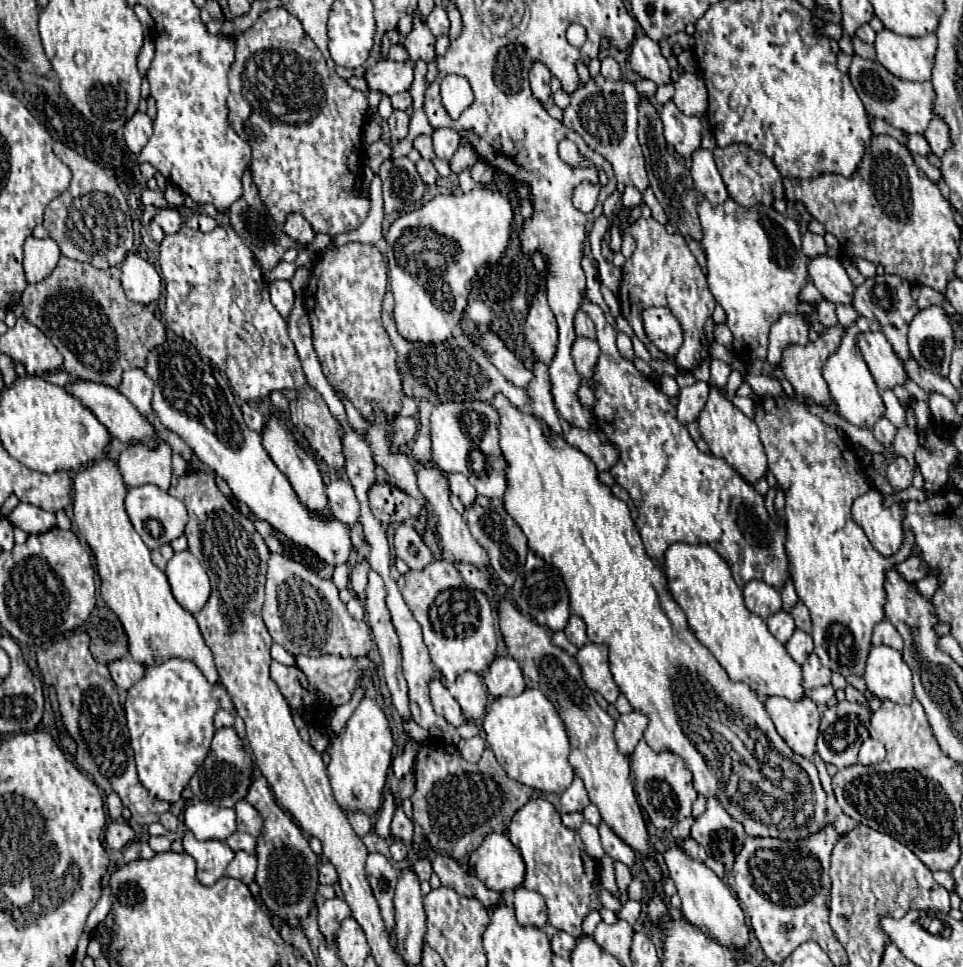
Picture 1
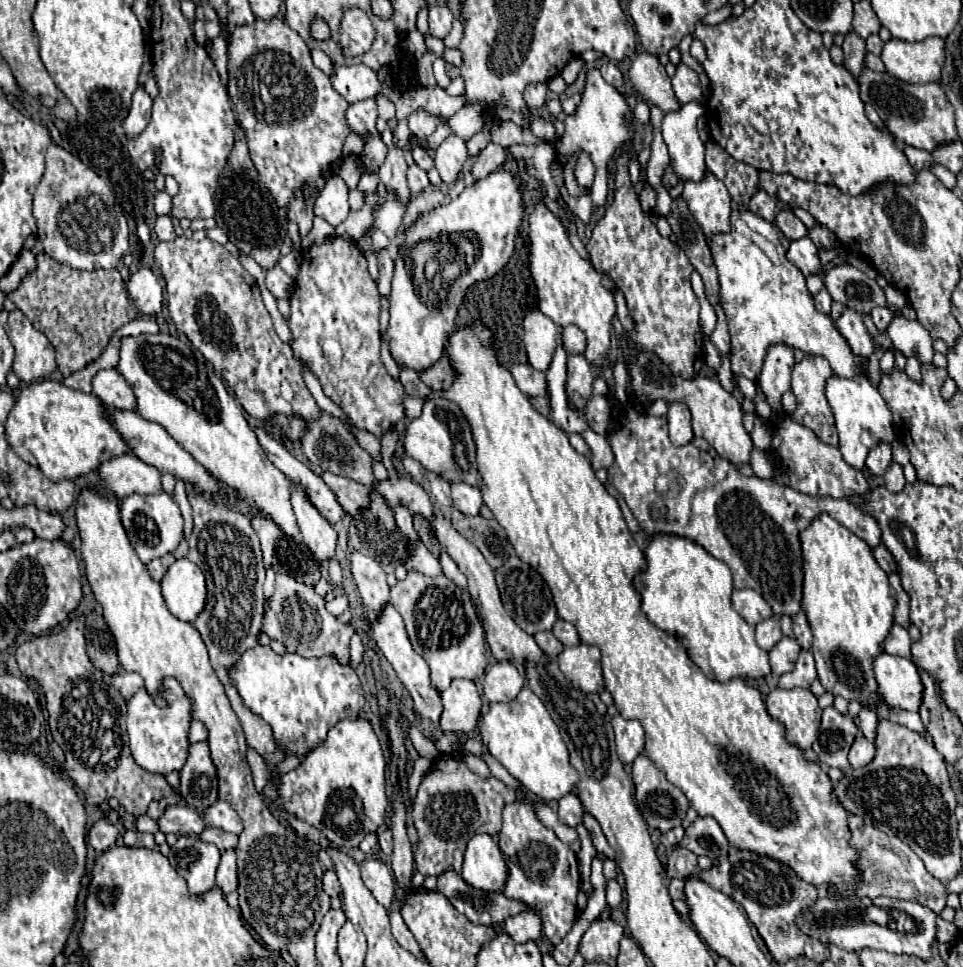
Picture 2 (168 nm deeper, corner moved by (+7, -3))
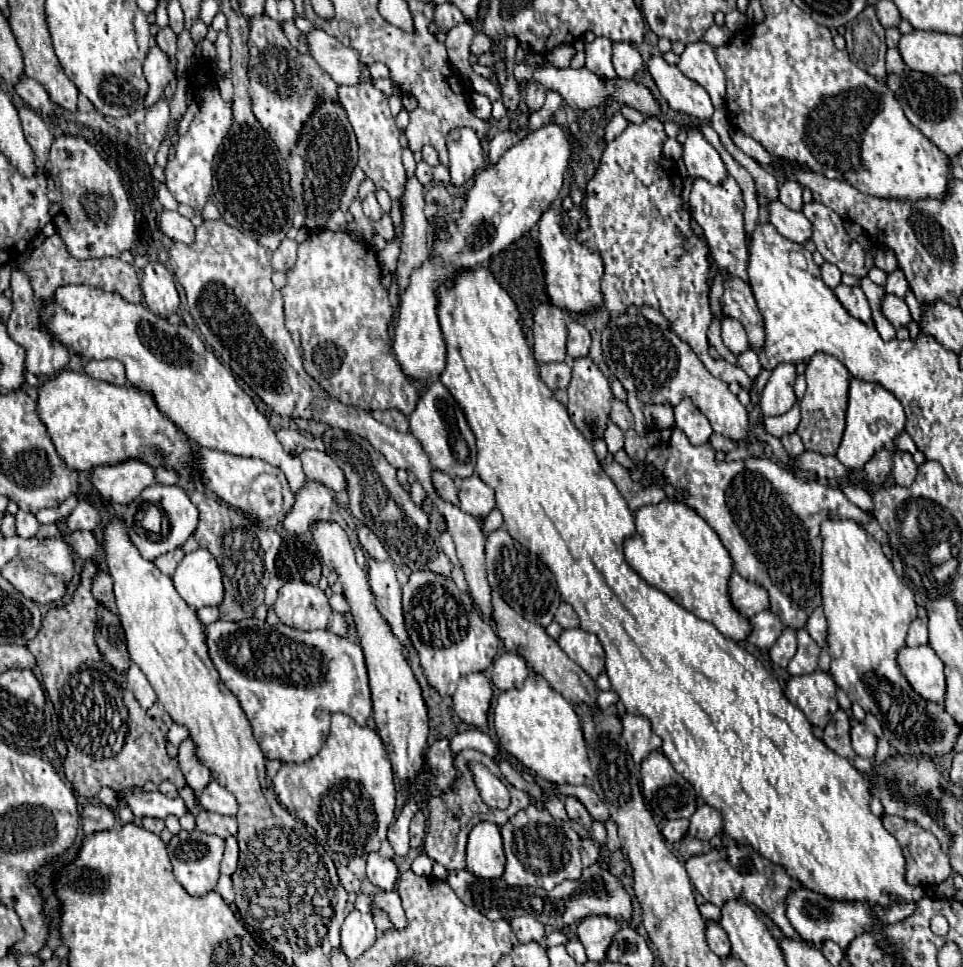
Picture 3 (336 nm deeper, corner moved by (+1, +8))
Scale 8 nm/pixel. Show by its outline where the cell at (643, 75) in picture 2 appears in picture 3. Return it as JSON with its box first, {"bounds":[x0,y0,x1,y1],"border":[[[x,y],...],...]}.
{"bounds":[647,55,715,123],"border":[[[661,55],[651,57],[647,67],[661,95],[665,97],[673,111],[685,113],[703,123],[711,121],[715,107],[711,103],[709,93],[701,85],[685,77],[675,65],[669,65]]]}

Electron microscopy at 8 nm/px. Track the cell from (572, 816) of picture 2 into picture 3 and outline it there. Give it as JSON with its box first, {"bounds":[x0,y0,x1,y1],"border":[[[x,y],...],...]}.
{"bounds":[565,797,593,831],"border":[[[567,797],[567,799],[565,799],[565,809],[567,809],[567,815],[569,815],[573,821],[577,821],[579,825],[583,825],[585,829],[591,831],[591,823],[593,823],[593,819],[591,819],[591,815],[587,813],[587,809],[583,807],[583,803],[581,803],[579,799],[575,799],[575,797]]]}

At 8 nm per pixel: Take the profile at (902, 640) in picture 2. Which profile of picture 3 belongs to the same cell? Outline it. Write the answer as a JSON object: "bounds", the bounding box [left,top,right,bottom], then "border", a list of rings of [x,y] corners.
{"bounds":[907,619,927,647],"border":[[[915,619],[909,627],[909,635],[907,635],[907,645],[909,647],[919,647],[919,645],[927,645],[927,625],[921,619]]]}

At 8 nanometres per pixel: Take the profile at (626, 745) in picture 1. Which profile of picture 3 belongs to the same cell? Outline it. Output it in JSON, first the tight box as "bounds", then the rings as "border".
{"bounds":[621,713,661,765],"border":[[[627,713],[623,717],[621,735],[627,741],[627,747],[629,747],[629,753],[631,753],[633,761],[635,761],[635,765],[639,765],[649,753],[661,751],[661,739],[653,733],[651,723],[645,717]]]}

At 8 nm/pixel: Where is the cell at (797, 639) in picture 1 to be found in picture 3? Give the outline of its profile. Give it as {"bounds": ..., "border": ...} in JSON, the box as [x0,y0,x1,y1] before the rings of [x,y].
{"bounds":[769,629,797,667],"border":[[[783,629],[783,633],[779,635],[779,639],[775,641],[775,645],[771,647],[769,655],[771,655],[771,661],[779,667],[787,667],[787,663],[791,661],[793,653],[797,649],[797,639],[795,639],[795,631],[793,629]]]}

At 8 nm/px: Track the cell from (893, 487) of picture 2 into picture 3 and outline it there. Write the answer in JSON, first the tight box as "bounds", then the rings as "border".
{"bounds":[893,451,917,487],"border":[[[897,451],[893,455],[893,479],[897,485],[909,487],[917,477],[917,465],[913,463],[911,453],[907,451]]]}

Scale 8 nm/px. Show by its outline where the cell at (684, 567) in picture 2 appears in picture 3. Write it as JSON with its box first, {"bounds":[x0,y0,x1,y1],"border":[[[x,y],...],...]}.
{"bounds":[623,499,751,641],"border":[[[663,499],[657,505],[639,507],[633,515],[637,527],[635,535],[623,543],[625,559],[631,569],[699,619],[713,623],[725,637],[745,641],[751,629],[749,619],[733,609],[727,593],[733,561],[707,521],[679,499]]]}

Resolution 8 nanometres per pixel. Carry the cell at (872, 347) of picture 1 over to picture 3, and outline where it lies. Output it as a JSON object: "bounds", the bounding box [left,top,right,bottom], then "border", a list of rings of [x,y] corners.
{"bounds":[833,283,871,323],"border":[[[843,283],[837,285],[837,289],[833,289],[835,295],[839,297],[841,305],[857,319],[861,319],[863,323],[871,323],[871,307],[869,301],[865,297],[865,293],[861,291],[861,287],[847,287]]]}

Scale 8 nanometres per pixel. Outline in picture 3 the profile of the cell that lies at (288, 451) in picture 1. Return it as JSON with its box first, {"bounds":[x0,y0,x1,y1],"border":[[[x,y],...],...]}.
{"bounds":[311,521,429,785],"border":[[[325,521],[315,523],[311,533],[313,533],[315,545],[321,553],[323,563],[337,573],[339,583],[343,585],[343,595],[353,615],[353,625],[359,635],[359,645],[365,653],[377,733],[381,735],[387,747],[389,759],[393,763],[393,771],[397,773],[401,785],[407,785],[407,781],[411,781],[411,777],[415,777],[417,771],[421,769],[423,751],[427,747],[427,735],[429,735],[429,717],[427,717],[425,699],[421,695],[421,687],[407,663],[401,641],[393,637],[389,623],[385,621],[385,617],[381,617],[375,605],[375,597],[367,581],[367,573],[365,569],[357,565],[347,533],[337,523],[325,523]]]}

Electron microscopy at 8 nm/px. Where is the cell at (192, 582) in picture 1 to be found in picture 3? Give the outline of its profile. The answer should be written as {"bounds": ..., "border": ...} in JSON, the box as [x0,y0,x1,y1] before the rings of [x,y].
{"bounds":[173,547,223,609],"border":[[[199,547],[187,553],[173,575],[173,583],[183,601],[193,609],[221,605],[223,601],[223,575],[207,549]]]}

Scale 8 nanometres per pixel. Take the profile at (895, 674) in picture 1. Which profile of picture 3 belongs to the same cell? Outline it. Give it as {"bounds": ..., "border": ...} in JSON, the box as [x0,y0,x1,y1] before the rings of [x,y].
{"bounds":[897,645,945,703],"border":[[[929,645],[905,647],[899,651],[897,663],[911,683],[911,687],[933,703],[943,703],[945,699],[945,673],[943,661]]]}

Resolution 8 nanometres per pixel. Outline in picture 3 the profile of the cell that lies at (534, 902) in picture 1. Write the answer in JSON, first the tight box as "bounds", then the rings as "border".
{"bounds":[511,915,545,943],"border":[[[521,915],[521,917],[511,919],[511,927],[513,927],[513,933],[515,933],[519,943],[529,943],[529,941],[539,943],[545,937],[543,925],[529,915]]]}

